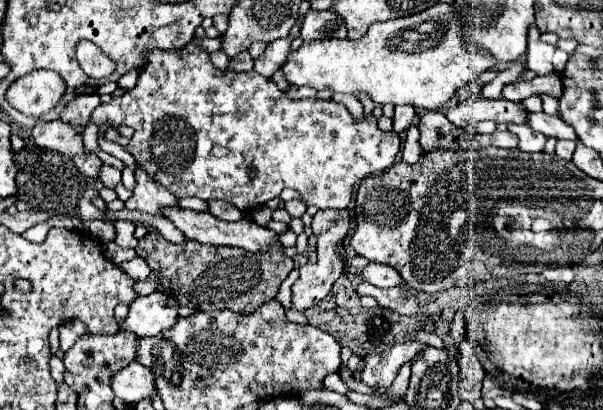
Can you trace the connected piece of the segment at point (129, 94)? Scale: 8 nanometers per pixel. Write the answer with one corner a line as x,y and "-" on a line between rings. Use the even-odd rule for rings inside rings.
192,39
178,51
150,51
146,65
140,69
136,87
114,97
110,103
100,103
90,123
96,127
106,123
112,127
132,127
134,135
124,149
152,179
178,199
224,199
244,213
278,197
284,187
300,191
306,205
318,209
346,209
356,181
390,167
400,149
398,135
394,131
380,131
374,115
356,119
342,103
318,97
294,101
266,77
216,69
198,39
-
248,165
254,165
258,171
254,179
248,177

